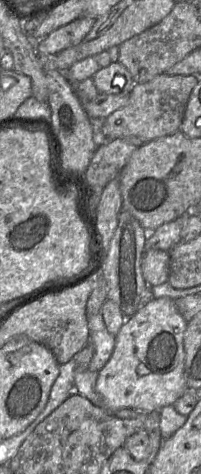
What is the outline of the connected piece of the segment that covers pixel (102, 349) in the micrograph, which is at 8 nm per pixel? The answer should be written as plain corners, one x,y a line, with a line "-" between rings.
101,313
89,317
88,329
89,341
94,347
94,355
88,369
99,372
113,352
116,337
107,330

